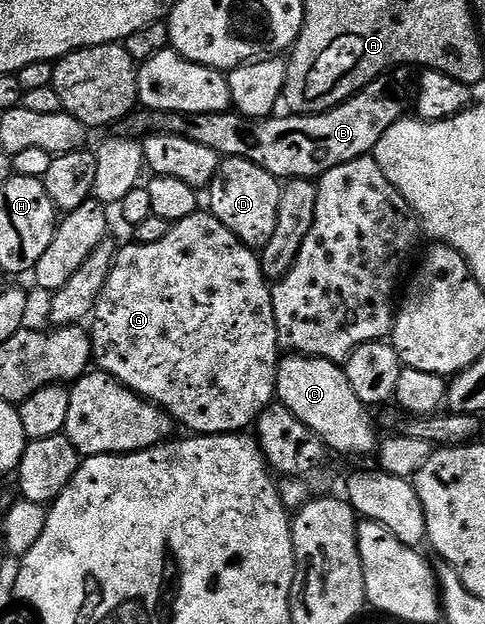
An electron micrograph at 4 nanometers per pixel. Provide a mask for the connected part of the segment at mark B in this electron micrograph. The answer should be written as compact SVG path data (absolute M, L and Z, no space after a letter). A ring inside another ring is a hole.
M405 67L381 73L370 85L325 113L254 119L242 117L236 111L211 111L207 115L134 111L112 126L111 133L128 141L144 139L152 133L170 133L191 139L191 143L200 143L202 147L211 147L218 158L247 159L278 179L320 179L331 167L343 167L351 159L370 156L379 139L403 120L405 108L408 105L410 108L415 93L415 77L409 73L412 72Z

